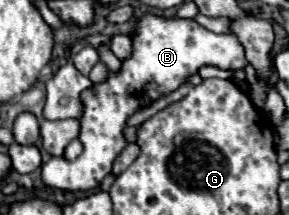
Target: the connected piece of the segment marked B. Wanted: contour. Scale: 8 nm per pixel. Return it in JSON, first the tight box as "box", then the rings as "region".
{"box":[41,16,247,192],"region":[[[143,16],[137,24],[137,34],[133,36],[133,54],[121,64],[119,74],[109,74],[107,82],[95,84],[91,92],[83,92],[83,118],[79,140],[83,142],[83,152],[75,160],[51,158],[41,166],[41,178],[47,186],[79,192],[95,190],[101,180],[111,172],[113,160],[125,148],[123,128],[127,116],[149,106],[157,98],[179,88],[187,76],[197,74],[205,64],[213,64],[225,70],[245,68],[247,60],[243,56],[243,46],[235,34],[215,34],[201,28],[195,20],[173,20],[159,16]]]}

